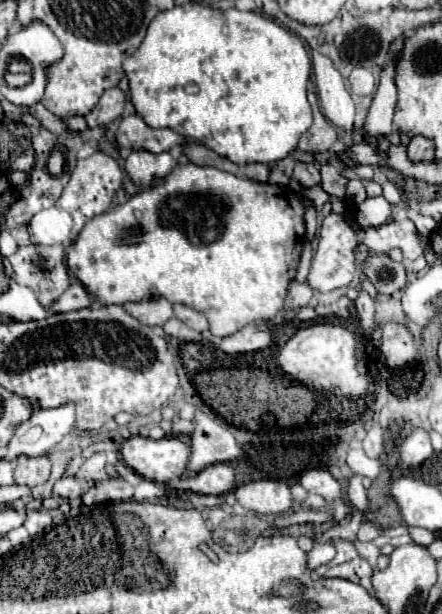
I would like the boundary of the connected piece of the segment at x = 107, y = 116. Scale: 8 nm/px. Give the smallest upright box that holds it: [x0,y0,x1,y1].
[86,88,124,128]

